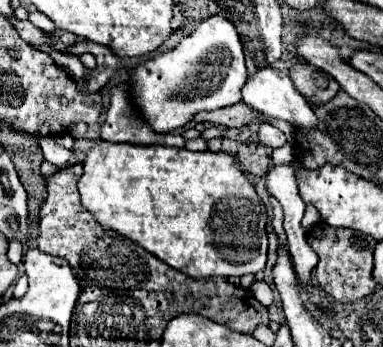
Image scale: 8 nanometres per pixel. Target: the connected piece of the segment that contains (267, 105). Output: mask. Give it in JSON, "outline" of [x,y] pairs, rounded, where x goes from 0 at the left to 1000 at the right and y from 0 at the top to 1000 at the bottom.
{"outline":[[[708,190],[676,196],[671,207],[650,213],[650,225],[645,225],[629,265],[634,265],[634,294],[640,300],[650,300],[655,311],[666,311],[666,317],[676,317],[676,323],[687,323],[687,329],[697,329],[708,340],[749,346],[765,363],[781,363],[791,375],[812,375],[817,363],[828,363],[822,323],[802,300],[796,277],[786,265],[775,265],[775,254],[755,231],[749,207],[739,207],[739,202],[723,202],[723,196],[708,196]]]}

